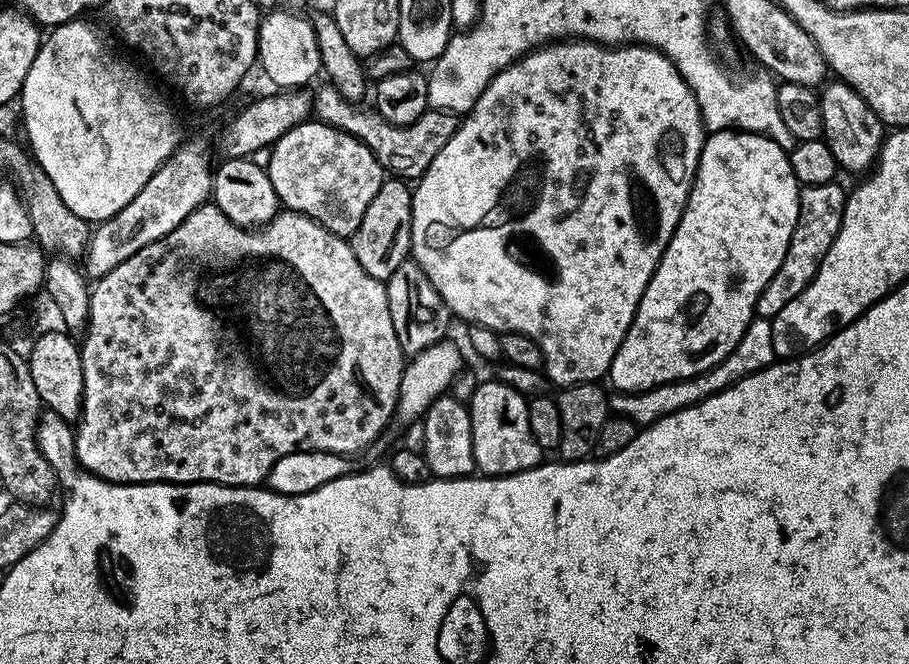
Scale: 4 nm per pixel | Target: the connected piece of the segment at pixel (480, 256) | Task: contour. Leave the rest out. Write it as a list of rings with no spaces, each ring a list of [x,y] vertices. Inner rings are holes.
[[[575,38],[549,42],[529,52],[528,55],[521,56],[519,60],[513,60],[509,68],[502,70],[492,79],[490,86],[486,86],[486,90],[482,90],[482,98],[478,98],[478,102],[474,102],[472,109],[459,121],[457,132],[454,136],[450,138],[446,146],[442,146],[438,154],[434,155],[434,160],[430,162],[425,172],[420,175],[419,180],[415,181],[412,188],[411,259],[415,260],[418,266],[422,266],[422,270],[426,270],[426,278],[430,278],[434,290],[438,290],[438,294],[442,294],[442,302],[446,302],[448,311],[453,317],[461,316],[462,319],[468,320],[467,323],[469,325],[481,324],[487,328],[493,328],[501,334],[517,332],[534,338],[534,342],[538,342],[538,346],[544,355],[543,371],[551,383],[553,380],[556,386],[567,386],[569,384],[581,384],[587,380],[599,381],[601,378],[607,377],[608,368],[614,362],[614,354],[618,354],[618,346],[622,346],[622,342],[628,333],[628,327],[632,324],[634,314],[638,310],[638,302],[642,298],[642,294],[662,258],[662,254],[666,250],[666,246],[670,242],[678,222],[682,218],[682,210],[686,206],[688,195],[698,170],[698,158],[702,154],[705,135],[706,129],[702,122],[702,114],[698,110],[698,102],[694,98],[690,86],[686,86],[682,74],[678,74],[678,70],[674,66],[674,62],[670,62],[670,58],[663,56],[657,48],[648,48],[644,44],[609,46],[598,44],[595,40],[577,40]]]

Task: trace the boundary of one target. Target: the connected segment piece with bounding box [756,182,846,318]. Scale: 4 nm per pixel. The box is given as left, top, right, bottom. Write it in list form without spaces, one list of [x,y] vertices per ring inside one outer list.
[[[840,182],[823,184],[822,186],[803,186],[800,190],[800,209],[798,210],[798,222],[794,226],[794,234],[790,238],[790,246],[786,250],[786,258],[782,258],[782,266],[766,282],[762,294],[758,294],[756,303],[756,316],[760,318],[771,318],[786,306],[786,302],[794,302],[798,294],[810,286],[814,274],[818,274],[818,266],[822,258],[826,258],[826,250],[838,238],[838,230],[842,226],[842,214],[844,213],[844,202],[846,199],[846,188]]]

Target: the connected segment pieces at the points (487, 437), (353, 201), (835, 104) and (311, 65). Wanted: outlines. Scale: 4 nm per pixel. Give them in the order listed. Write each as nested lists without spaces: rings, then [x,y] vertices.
[[[495,378],[480,382],[470,403],[472,414],[472,441],[477,469],[486,476],[509,476],[530,470],[541,463],[542,450],[530,434],[526,418],[528,400],[525,393],[514,390]]]
[[[316,118],[294,126],[276,140],[268,154],[266,171],[287,211],[301,212],[345,238],[351,238],[358,230],[366,206],[374,202],[374,194],[378,194],[386,179],[386,172],[362,141]]]
[[[839,78],[833,81],[833,84],[825,83],[818,92],[824,127],[822,139],[830,146],[837,165],[843,171],[845,168],[848,172],[867,173],[875,165],[880,148],[884,145],[886,125],[849,84]]]
[[[273,9],[269,11],[260,21],[258,34],[257,59],[262,66],[267,78],[282,90],[292,90],[307,84],[316,74],[321,73],[321,50],[318,49],[317,34],[312,26],[311,19],[300,16],[301,13],[287,9]]]

